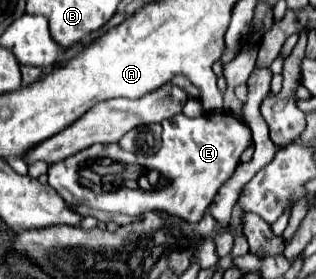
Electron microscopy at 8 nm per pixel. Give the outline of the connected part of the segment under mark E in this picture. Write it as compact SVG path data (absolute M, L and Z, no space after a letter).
M215 111L203 113L201 117L189 119L185 115L175 115L167 121L163 121L163 147L149 157L133 155L129 151L119 149L117 143L111 145L91 145L73 157L53 163L47 169L49 185L57 189L57 193L67 201L75 205L87 205L91 209L99 211L113 211L113 213L125 213L125 215L139 215L147 209L163 209L171 215L177 215L189 223L199 223L209 209L213 197L217 195L219 187L233 175L233 171L239 165L241 153L251 143L251 131L241 125L229 111L217 115Z

